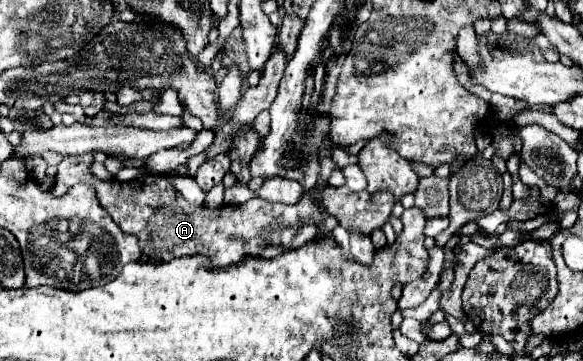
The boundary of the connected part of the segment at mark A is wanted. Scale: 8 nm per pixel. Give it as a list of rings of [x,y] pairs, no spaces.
[[[83,153],[77,157],[63,157],[59,163],[55,183],[51,193],[61,197],[75,183],[87,183],[95,189],[101,207],[111,215],[111,219],[121,227],[121,231],[135,235],[139,239],[139,247],[145,255],[157,255],[161,261],[185,257],[185,255],[203,255],[215,267],[225,267],[241,261],[245,255],[257,255],[267,245],[281,243],[289,249],[289,243],[297,235],[297,219],[311,215],[313,223],[323,221],[321,209],[317,209],[317,201],[311,203],[311,195],[319,197],[319,189],[303,193],[297,205],[269,203],[263,199],[251,199],[243,205],[223,205],[221,209],[209,209],[205,205],[191,205],[183,199],[183,195],[171,185],[167,177],[161,177],[159,185],[143,185],[143,183],[117,183],[117,181],[101,181],[91,175],[89,165],[93,163],[93,155]]]

